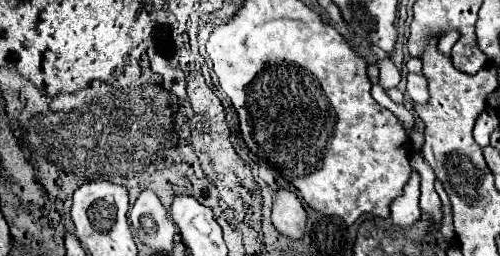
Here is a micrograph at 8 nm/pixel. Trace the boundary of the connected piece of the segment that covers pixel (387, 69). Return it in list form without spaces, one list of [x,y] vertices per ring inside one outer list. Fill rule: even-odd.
[[[389,58],[383,60],[383,62],[379,62],[379,80],[381,80],[381,84],[383,84],[385,90],[395,88],[399,84],[399,80],[401,80],[399,70],[393,66],[393,62]]]

